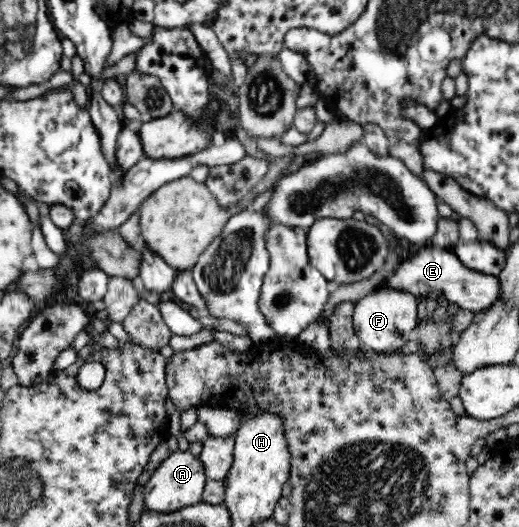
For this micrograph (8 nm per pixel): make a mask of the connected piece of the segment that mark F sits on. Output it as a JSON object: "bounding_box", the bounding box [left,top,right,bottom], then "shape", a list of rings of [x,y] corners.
{"bounding_box":[352,288,417,352],"shape":[[[378,288],[354,305],[352,325],[359,341],[375,352],[396,352],[410,341],[410,333],[417,326],[416,296],[396,288]]]}

